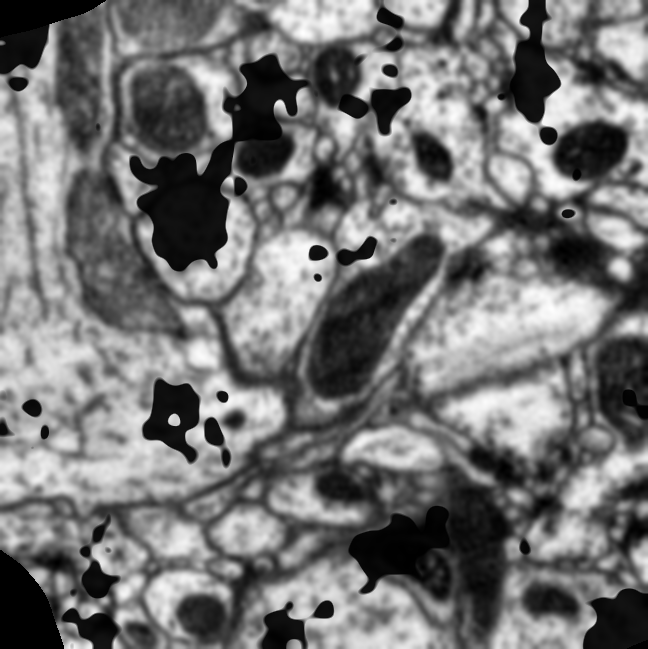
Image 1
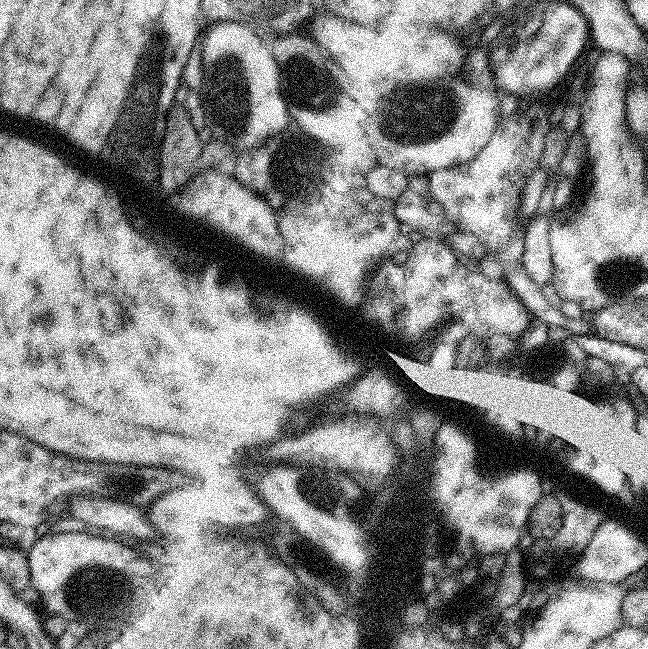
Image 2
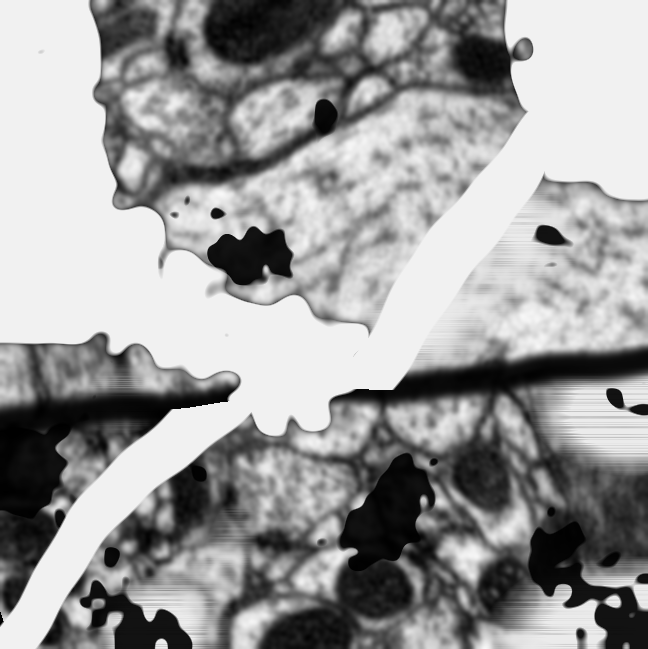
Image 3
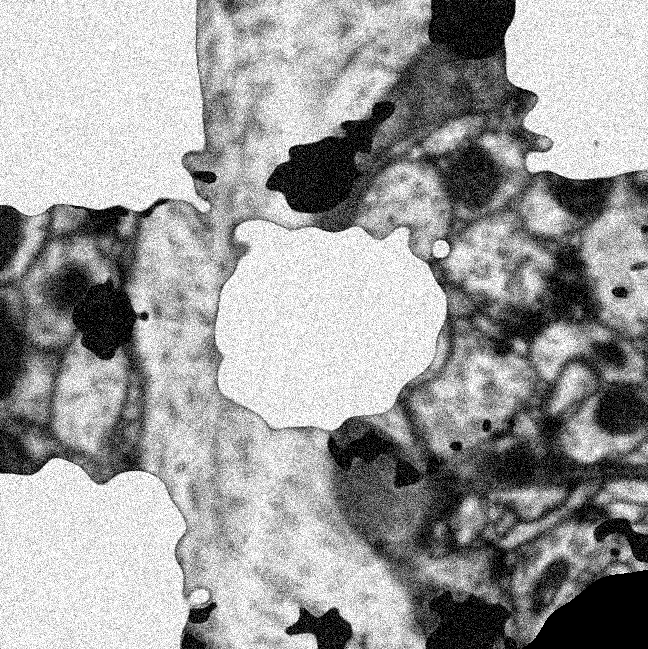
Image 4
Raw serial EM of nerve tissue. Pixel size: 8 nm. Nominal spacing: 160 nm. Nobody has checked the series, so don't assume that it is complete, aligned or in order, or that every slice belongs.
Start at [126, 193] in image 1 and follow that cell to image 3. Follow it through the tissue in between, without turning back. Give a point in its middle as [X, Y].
[509, 423]

